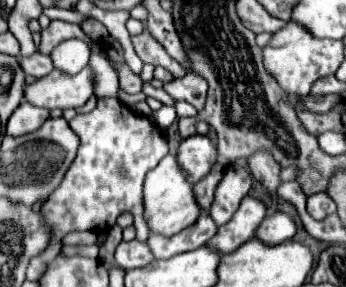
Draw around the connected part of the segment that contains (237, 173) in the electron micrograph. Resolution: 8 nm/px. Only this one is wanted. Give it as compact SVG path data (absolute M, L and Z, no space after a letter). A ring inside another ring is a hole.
M230 164L224 170L224 178L220 180L214 192L214 200L210 206L212 220L218 226L226 224L232 218L232 214L238 210L240 200L250 192L250 188L252 188L250 172L244 166Z

